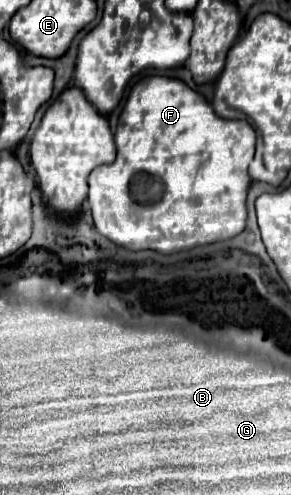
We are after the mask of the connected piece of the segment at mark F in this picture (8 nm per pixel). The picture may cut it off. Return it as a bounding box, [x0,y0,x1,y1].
[89,76,257,254]

